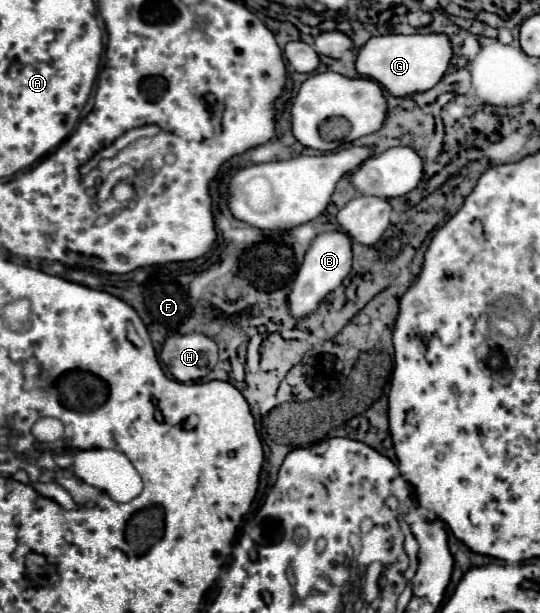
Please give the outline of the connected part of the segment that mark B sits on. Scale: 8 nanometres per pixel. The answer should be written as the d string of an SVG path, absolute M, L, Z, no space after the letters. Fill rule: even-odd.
M330 231L330 233L318 235L312 241L312 245L296 273L292 291L288 293L290 315L296 319L306 319L308 315L316 313L320 301L328 293L332 293L344 281L344 277L350 273L350 265L352 265L352 247L350 247L350 237L346 237L346 233Z

